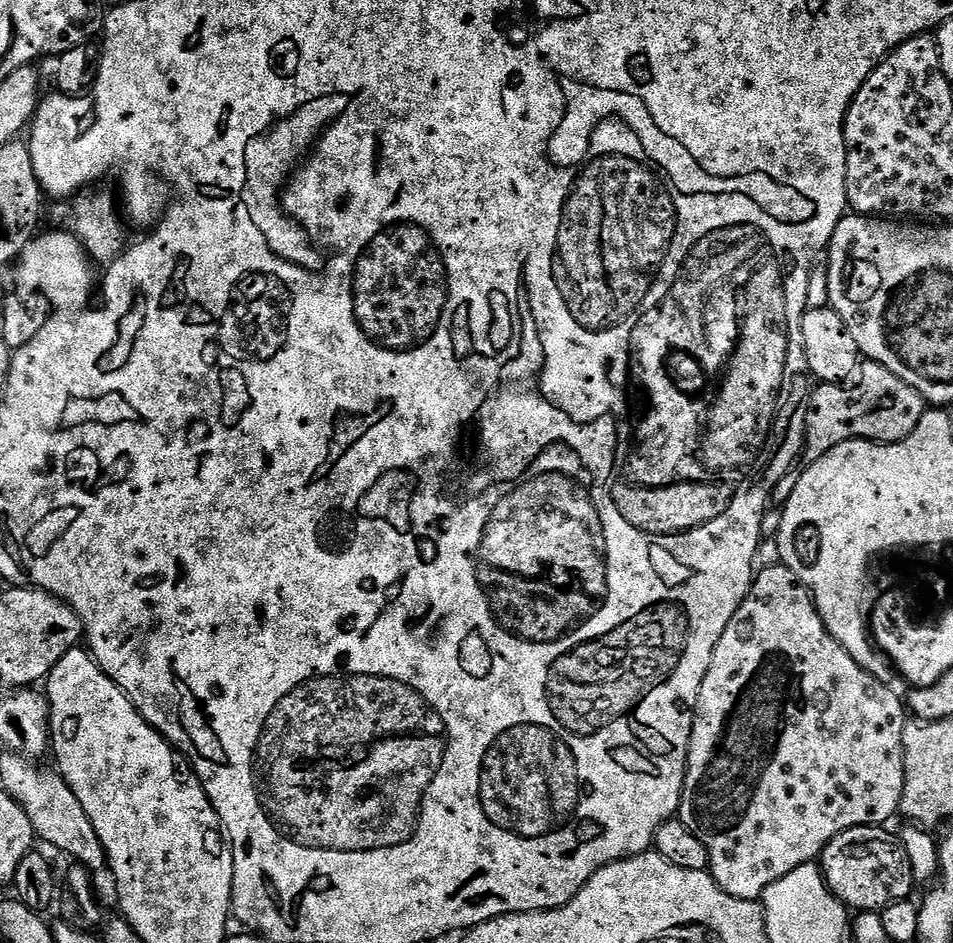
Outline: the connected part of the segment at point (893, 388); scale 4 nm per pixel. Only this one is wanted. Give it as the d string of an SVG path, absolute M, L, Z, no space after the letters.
M865 359L854 375L839 383L817 383L806 401L804 430L808 440L809 461L825 456L831 448L847 440L871 440L878 444L896 444L905 440L924 417L926 401L882 364Z

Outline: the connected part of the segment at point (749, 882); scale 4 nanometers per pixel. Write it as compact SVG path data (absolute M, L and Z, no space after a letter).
M783 563L765 567L753 579L752 588L742 606L730 618L730 626L718 638L710 670L702 682L700 697L696 703L696 717L692 720L692 737L688 747L688 769L680 799L678 819L695 834L708 851L708 868L722 890L734 898L759 901L774 882L778 882L790 870L813 863L824 847L838 834L858 826L884 826L888 819L900 810L900 798L904 785L904 747L902 730L906 723L906 704L889 685L873 678L871 672L862 670L838 642L824 628L816 604L800 579L785 568Z

